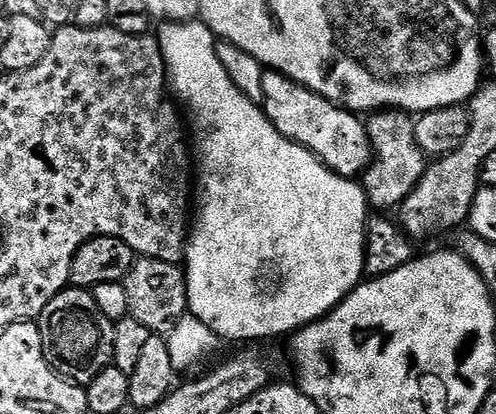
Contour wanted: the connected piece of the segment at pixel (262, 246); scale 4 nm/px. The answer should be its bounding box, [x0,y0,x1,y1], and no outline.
[155,21,367,341]

